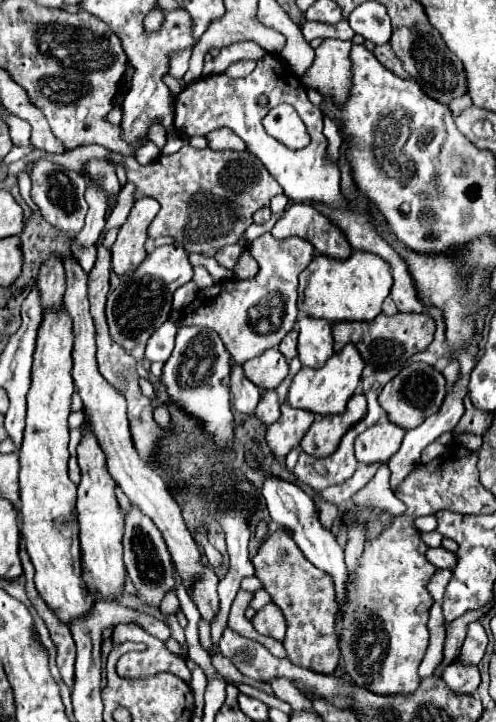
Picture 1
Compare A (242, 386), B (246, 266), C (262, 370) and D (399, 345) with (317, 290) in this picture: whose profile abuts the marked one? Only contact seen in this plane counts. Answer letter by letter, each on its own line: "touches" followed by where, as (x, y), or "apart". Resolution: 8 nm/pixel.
A: apart
B: apart
C: apart
D: touches (356, 320)

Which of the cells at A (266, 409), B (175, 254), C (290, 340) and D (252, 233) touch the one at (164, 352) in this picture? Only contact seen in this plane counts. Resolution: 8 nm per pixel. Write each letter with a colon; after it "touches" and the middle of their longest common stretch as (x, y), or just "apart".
A: apart
B: touches (150, 336)
C: apart
D: apart

